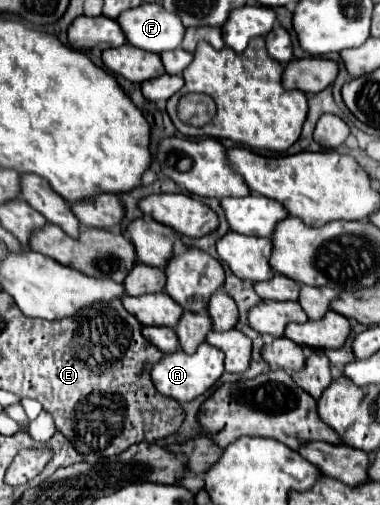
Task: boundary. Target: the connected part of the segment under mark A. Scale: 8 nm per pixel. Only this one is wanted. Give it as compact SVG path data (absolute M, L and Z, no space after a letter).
M202 343L194 355L186 355L184 351L176 351L172 355L164 355L158 365L152 369L152 381L158 393L176 399L178 403L188 403L208 391L224 373L224 353L208 343Z

